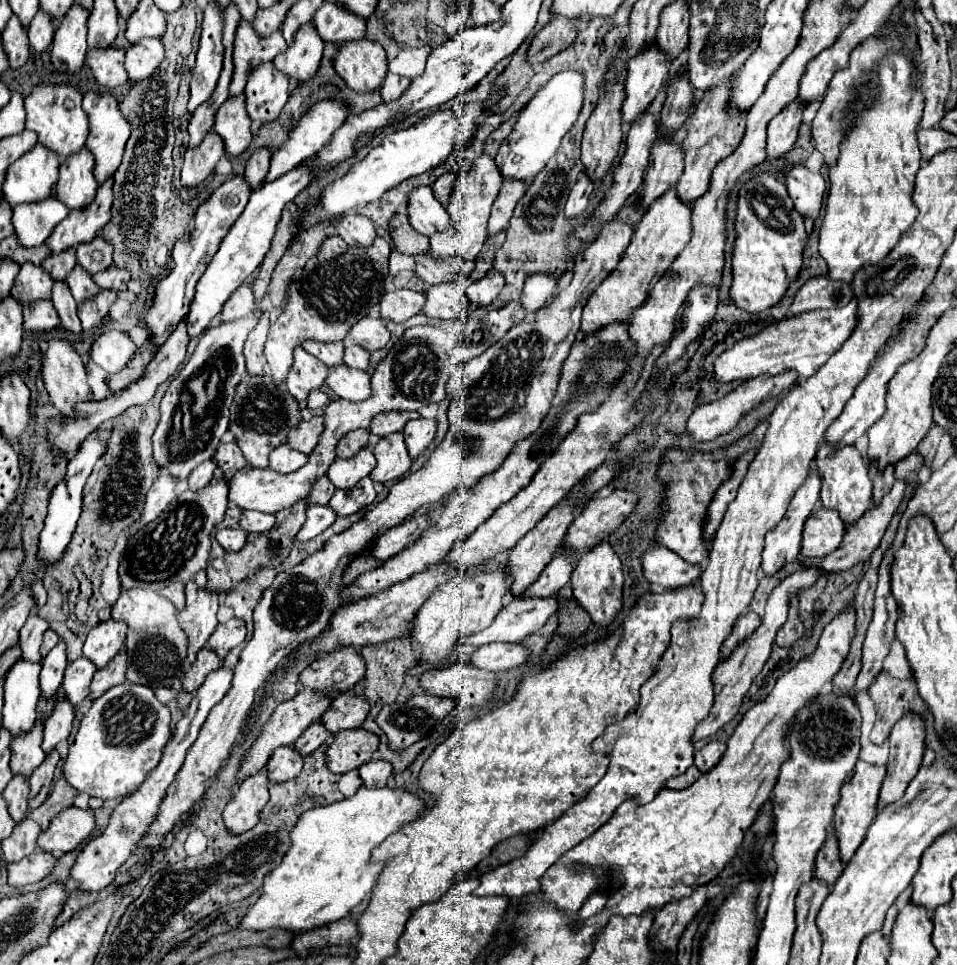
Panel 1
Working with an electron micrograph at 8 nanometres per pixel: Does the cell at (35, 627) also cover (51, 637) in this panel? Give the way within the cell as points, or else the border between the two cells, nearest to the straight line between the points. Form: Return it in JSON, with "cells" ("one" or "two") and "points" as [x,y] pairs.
{"cells":"two","points":[[43,658],[40,653],[40,647],[42,646],[44,633],[49,628]]}

